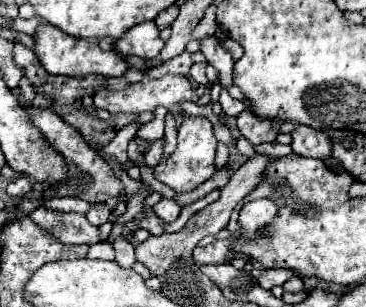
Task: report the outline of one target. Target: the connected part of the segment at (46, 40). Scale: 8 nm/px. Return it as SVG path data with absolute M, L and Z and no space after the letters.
M41 22L37 26L37 30L33 34L33 40L35 40L33 52L37 54L39 62L43 64L43 68L49 74L73 74L73 76L85 76L85 74L101 74L101 76L103 74L115 74L115 76L121 76L127 70L125 60L115 50L103 52L95 40L67 36L65 32L61 32L59 28L55 28L55 26L47 24L47 22Z

